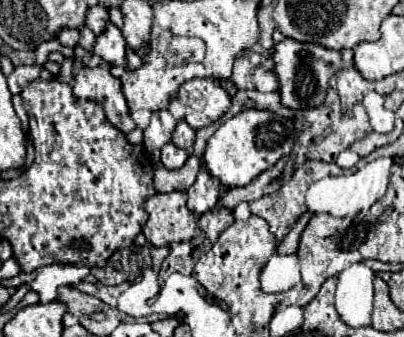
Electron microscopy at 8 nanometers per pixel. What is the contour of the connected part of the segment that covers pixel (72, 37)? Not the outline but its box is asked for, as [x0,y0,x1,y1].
[58,27,78,47]

